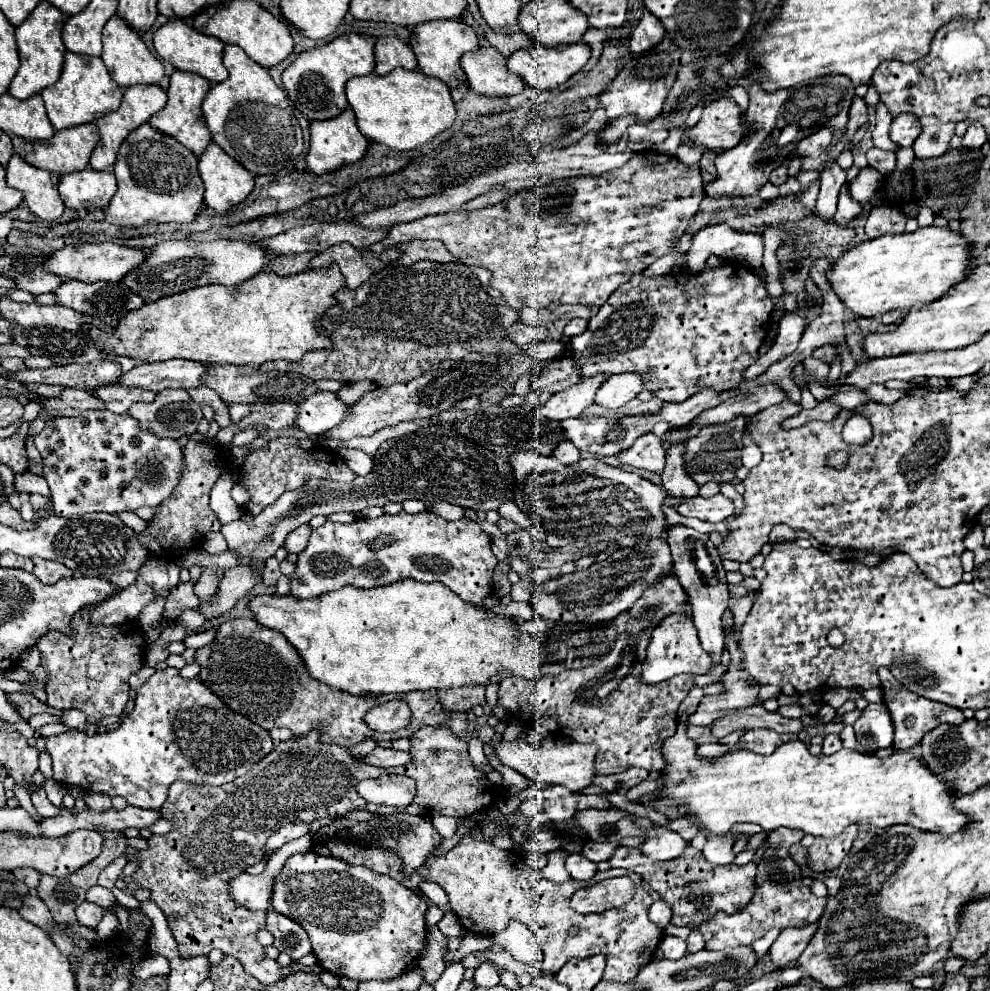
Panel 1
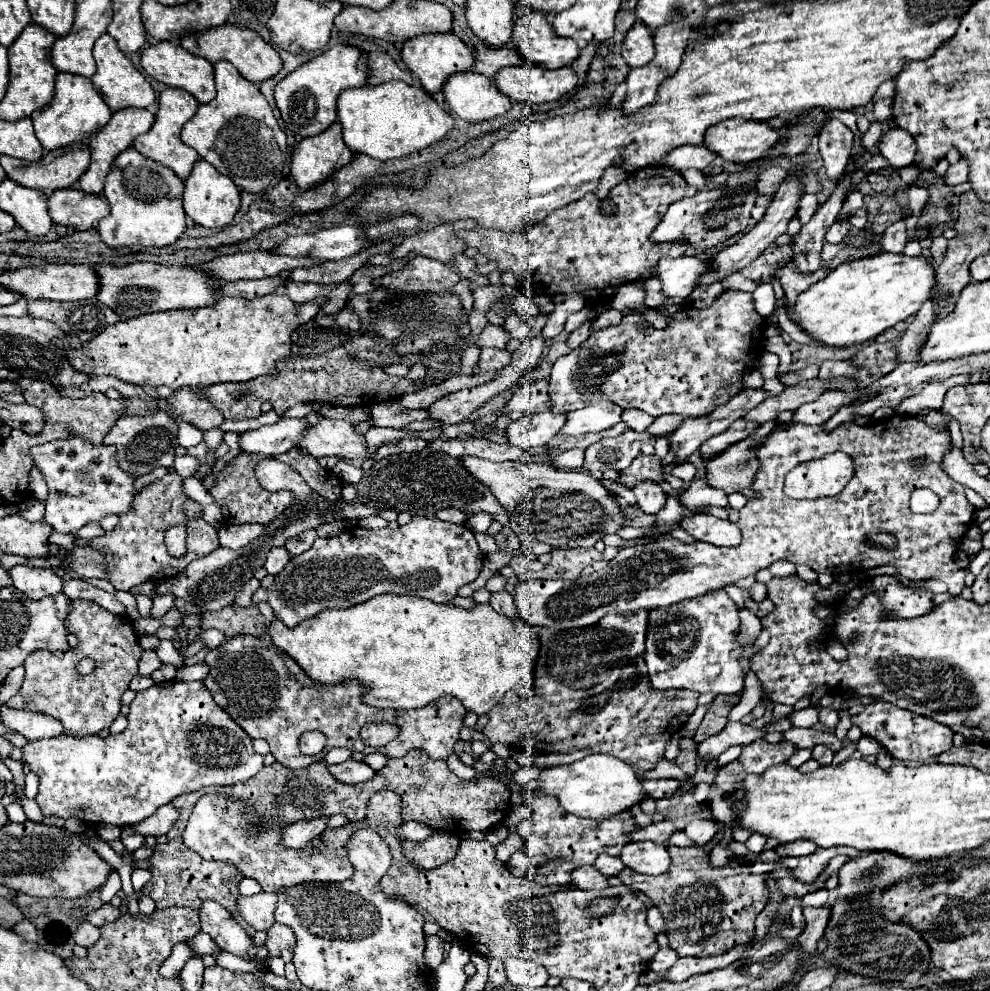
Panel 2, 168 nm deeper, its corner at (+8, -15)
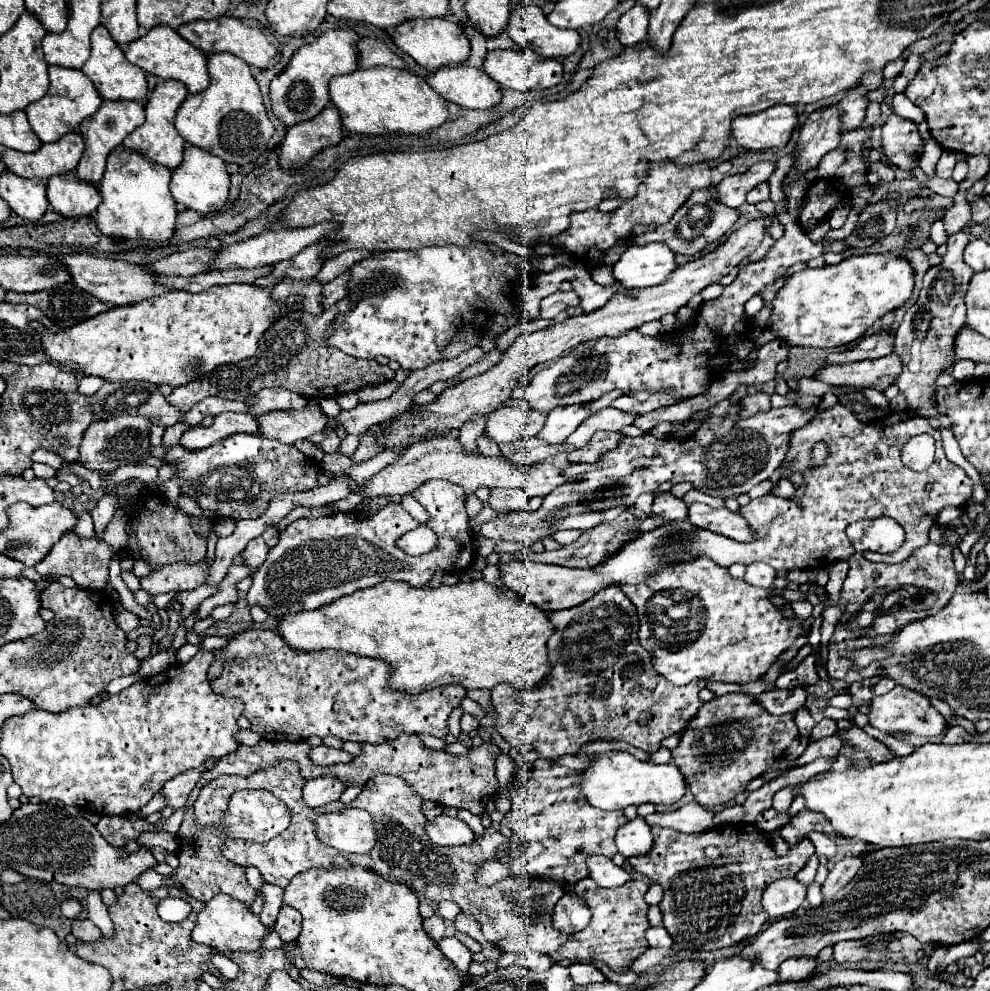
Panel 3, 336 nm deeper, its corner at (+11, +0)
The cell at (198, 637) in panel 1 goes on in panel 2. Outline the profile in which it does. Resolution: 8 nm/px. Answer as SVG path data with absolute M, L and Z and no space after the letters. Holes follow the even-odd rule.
M202 630L198 638L202 640L204 648L210 648L210 650L214 650L216 646L220 646L224 642L224 634L220 630Z

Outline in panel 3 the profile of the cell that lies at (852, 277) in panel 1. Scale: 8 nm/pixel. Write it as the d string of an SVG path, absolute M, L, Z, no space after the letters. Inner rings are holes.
M891 253L847 257L839 265L827 265L821 269L803 269L793 273L771 303L771 325L767 325L767 329L771 329L777 339L785 339L787 345L835 349L863 337L863 333L877 319L901 307L911 297L911 291L913 291L913 269L907 259L897 259Z

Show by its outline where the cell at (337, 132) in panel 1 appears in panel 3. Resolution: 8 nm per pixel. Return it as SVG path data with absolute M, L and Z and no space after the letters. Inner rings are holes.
M325 107L317 117L297 123L287 129L279 147L279 165L283 169L299 169L325 147L337 145L343 139L343 127L337 107Z

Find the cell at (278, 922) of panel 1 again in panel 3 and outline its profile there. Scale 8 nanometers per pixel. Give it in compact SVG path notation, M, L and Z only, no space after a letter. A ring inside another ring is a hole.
M283 905L273 929L281 935L283 941L295 941L301 933L301 913L289 905Z

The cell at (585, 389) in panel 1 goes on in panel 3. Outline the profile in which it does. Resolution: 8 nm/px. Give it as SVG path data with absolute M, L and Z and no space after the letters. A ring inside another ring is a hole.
M499 407L487 415L485 435L499 443L511 443L527 437L535 437L545 423L545 415L539 411L525 411L521 407Z

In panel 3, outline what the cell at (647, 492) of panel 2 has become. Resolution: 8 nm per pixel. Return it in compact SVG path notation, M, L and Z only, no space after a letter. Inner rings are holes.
M663 493L661 497L655 499L651 507L651 515L661 517L663 521L685 521L689 513L683 499L673 497L671 493Z

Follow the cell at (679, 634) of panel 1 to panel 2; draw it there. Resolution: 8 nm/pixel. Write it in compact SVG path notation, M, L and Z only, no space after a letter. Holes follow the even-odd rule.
M724 590L650 610L644 660L652 688L688 688L714 694L740 692L744 688L746 670L738 666L738 658L744 650L744 646L734 642L738 626L738 606Z

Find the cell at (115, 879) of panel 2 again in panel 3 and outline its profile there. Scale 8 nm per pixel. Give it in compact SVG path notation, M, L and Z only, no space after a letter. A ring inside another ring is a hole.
M97 891L89 893L89 897L87 897L87 911L89 911L89 919L103 931L105 937L113 937L115 935L113 923L111 923L109 913L107 913L107 907L103 905L103 901L101 901Z

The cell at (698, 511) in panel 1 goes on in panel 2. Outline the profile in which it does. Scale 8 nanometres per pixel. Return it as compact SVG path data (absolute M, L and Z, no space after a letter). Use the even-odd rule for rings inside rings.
M694 514L680 522L680 526L696 540L716 546L736 546L740 542L740 530L730 520L720 520L710 514Z

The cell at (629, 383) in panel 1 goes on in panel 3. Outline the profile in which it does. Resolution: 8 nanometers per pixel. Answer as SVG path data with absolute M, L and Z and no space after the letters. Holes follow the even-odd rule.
M587 403L571 405L571 407L557 407L547 415L547 421L541 433L537 433L537 439L545 441L547 445L563 443L577 429L577 425L581 425L581 421L591 413L593 409L589 409Z

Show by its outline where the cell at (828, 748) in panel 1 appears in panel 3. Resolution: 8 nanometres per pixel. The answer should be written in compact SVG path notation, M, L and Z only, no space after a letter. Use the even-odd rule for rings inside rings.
M823 717L815 729L813 729L813 739L823 739L827 735L833 735L837 731L837 721L835 719L829 719L829 717Z

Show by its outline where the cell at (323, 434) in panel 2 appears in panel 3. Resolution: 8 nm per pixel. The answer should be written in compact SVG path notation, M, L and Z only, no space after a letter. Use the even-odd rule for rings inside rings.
M309 403L307 407L295 411L269 411L257 415L259 433L267 439L277 439L281 443L293 445L299 439L307 439L313 433L321 433L327 425L327 417L319 409L317 403Z

